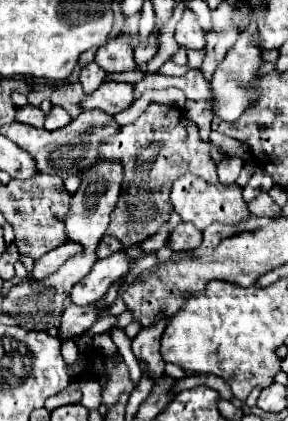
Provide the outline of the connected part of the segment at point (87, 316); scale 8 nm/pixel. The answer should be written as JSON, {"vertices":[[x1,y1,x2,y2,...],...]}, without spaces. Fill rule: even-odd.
{"vertices":[[69,305,63,311,63,319,59,325,59,339,67,341,67,339,75,339,79,335,83,335,99,317,99,311,93,305,85,305,85,307,77,307,77,305]]}

